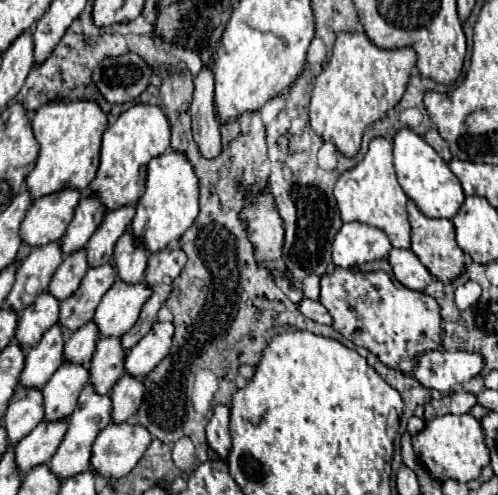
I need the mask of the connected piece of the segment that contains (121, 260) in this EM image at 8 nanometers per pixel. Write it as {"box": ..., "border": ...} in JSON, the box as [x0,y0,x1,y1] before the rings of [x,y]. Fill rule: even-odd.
{"box":[112,231,148,283],"border":[[[124,231],[114,249],[112,263],[118,269],[118,277],[126,283],[144,281],[144,271],[148,265],[148,253],[144,247],[136,247],[136,239],[132,239],[132,231]]]}

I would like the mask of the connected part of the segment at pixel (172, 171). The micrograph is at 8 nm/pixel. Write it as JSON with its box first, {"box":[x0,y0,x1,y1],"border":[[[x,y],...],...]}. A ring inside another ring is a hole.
{"box":[132,149,200,253],"border":[[[168,149],[148,163],[146,191],[138,199],[138,209],[132,219],[132,231],[150,253],[168,247],[172,241],[178,241],[194,223],[198,215],[198,189],[200,181],[190,159],[184,153]]]}

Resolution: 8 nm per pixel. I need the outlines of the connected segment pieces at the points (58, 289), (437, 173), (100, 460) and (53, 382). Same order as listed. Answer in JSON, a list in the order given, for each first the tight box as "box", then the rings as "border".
[{"box":[48,249,88,301],"border":[[[78,249],[76,253],[66,255],[66,259],[56,269],[56,273],[50,281],[48,293],[52,293],[60,301],[66,299],[68,295],[72,295],[78,289],[78,285],[80,285],[82,277],[86,275],[86,271],[88,271],[88,263],[86,263],[84,249]]]},{"box":[394,127,464,219],"border":[[[408,127],[400,129],[394,137],[394,167],[400,187],[426,217],[452,219],[452,215],[456,215],[456,211],[460,209],[460,203],[464,203],[462,185],[458,177],[450,171],[448,163]]]},{"box":[92,423,152,479],"border":[[[110,423],[100,431],[92,449],[92,469],[112,479],[128,475],[148,449],[152,437],[140,423]]]},{"box":[42,361,90,421],"border":[[[64,361],[42,389],[46,421],[68,419],[72,415],[78,395],[84,389],[84,385],[88,383],[88,379],[90,379],[90,375],[88,375],[86,365]]]}]

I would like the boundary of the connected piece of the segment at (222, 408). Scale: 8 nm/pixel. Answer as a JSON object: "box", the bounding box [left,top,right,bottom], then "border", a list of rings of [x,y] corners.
{"box":[206,405,230,461],"border":[[[216,405],[214,407],[214,417],[210,419],[206,427],[208,435],[208,445],[210,449],[220,457],[220,461],[226,461],[228,451],[230,451],[230,431],[228,431],[228,421],[230,421],[230,411],[226,405]]]}

